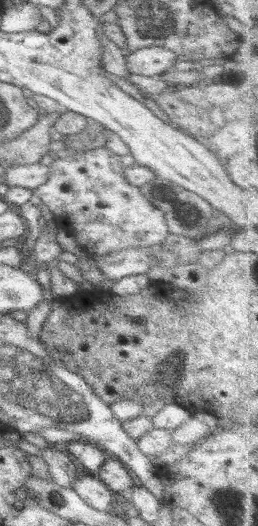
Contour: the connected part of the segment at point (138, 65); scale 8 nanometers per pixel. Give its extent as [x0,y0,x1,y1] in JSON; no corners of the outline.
[125,46,175,76]

